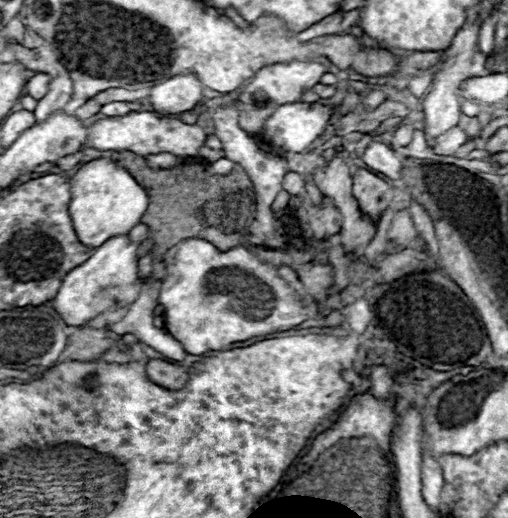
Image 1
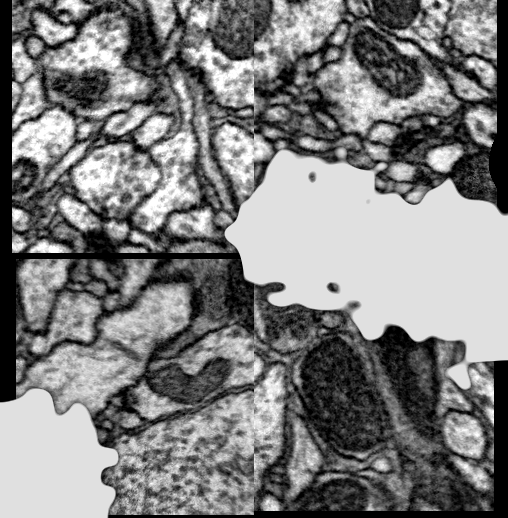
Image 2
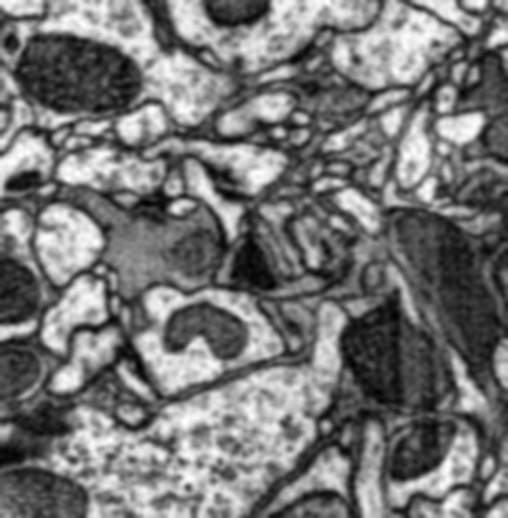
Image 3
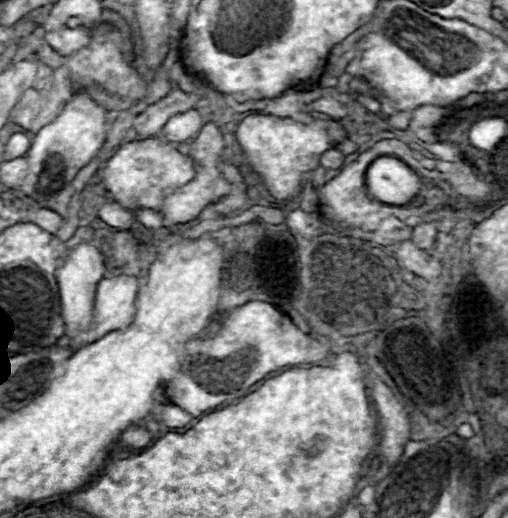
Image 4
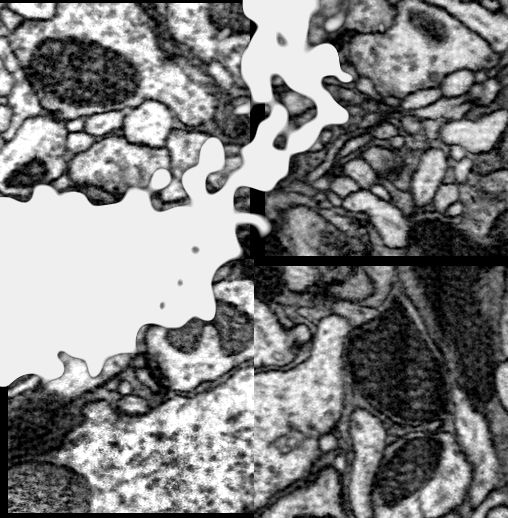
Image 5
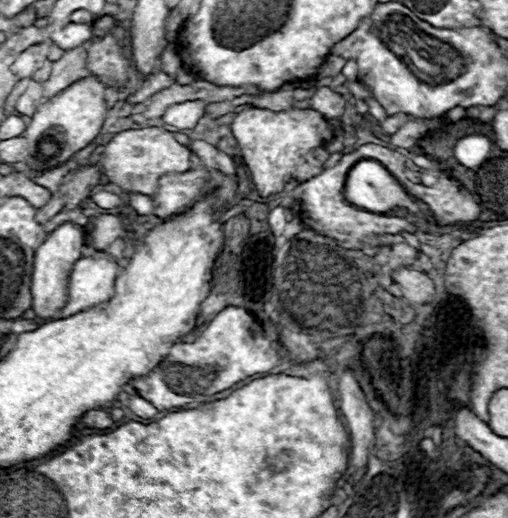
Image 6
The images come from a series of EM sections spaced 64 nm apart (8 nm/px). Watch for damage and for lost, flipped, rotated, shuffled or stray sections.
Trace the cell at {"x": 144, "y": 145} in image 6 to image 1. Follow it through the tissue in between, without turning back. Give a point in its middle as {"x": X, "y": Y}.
{"x": 147, "y": 134}

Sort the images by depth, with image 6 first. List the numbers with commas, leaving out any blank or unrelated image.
6, 4, 2, 5, 3, 1

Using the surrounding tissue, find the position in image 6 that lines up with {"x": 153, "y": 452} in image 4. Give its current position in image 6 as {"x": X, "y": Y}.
{"x": 116, "y": 434}

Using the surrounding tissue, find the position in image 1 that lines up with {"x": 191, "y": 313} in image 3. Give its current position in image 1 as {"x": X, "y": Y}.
{"x": 223, "y": 271}

